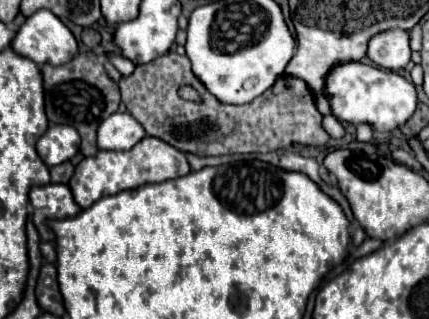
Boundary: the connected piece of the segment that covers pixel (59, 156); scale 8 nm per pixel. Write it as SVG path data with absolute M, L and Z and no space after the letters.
M67 124L51 126L39 140L37 152L47 166L57 166L71 160L79 150L79 134Z

